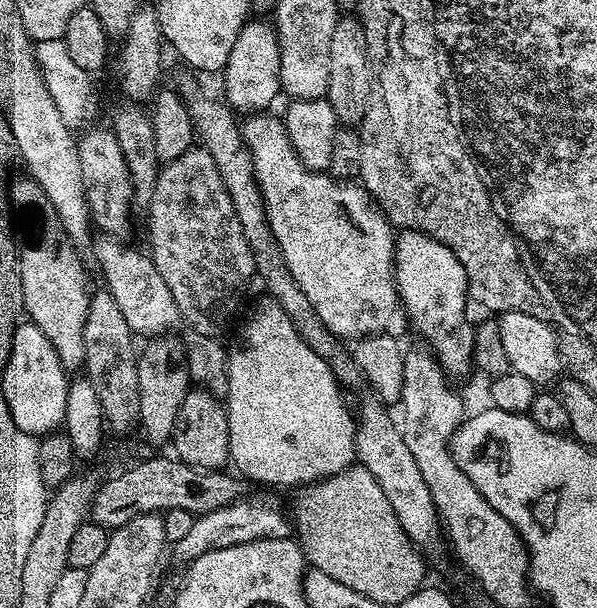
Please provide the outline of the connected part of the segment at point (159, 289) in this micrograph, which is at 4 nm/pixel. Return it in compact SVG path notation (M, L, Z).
M107 236L95 239L96 258L104 269L103 285L112 294L118 309L125 316L133 335L163 336L173 329L175 322L181 321L178 304L174 304L174 296L170 296L170 288L166 288L166 280L158 272L147 253L139 254L136 250L127 250L121 241Z

